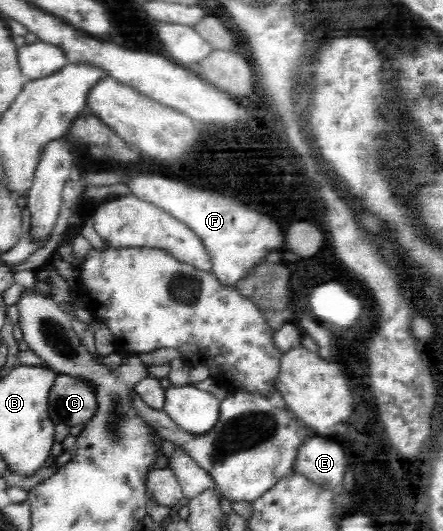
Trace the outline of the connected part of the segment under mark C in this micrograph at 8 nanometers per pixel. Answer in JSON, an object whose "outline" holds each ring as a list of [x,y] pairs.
{"outline":[[[57,374],[48,396],[53,425],[75,427],[87,423],[98,411],[95,384],[85,377]]]}

